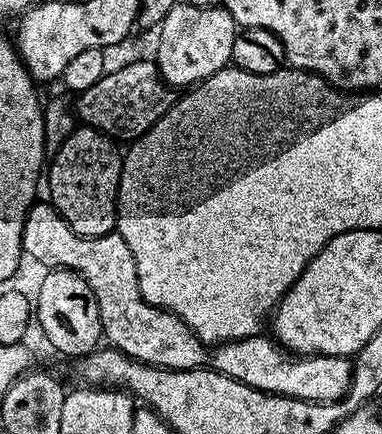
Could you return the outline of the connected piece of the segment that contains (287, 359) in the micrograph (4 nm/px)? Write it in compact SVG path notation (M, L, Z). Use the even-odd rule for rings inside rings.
M33 203L31 210L26 214L22 226L23 255L41 264L41 269L68 268L76 272L94 290L94 298L98 302L98 318L100 319L100 331L103 339L111 347L116 348L122 354L134 358L143 364L152 364L156 368L170 368L172 371L190 370L191 368L203 368L205 364L214 372L221 372L238 382L242 382L251 388L257 388L260 392L267 392L274 396L289 396L295 400L309 400L310 402L334 402L341 400L350 390L352 385L353 361L346 356L302 356L293 354L287 348L280 347L275 339L267 335L246 336L242 340L225 340L217 344L209 351L172 312L164 308L154 306L142 298L142 290L138 286L138 274L134 266L134 254L132 248L126 246L120 233L113 230L105 236L79 236L75 230L60 217L60 213L52 207L51 203Z

